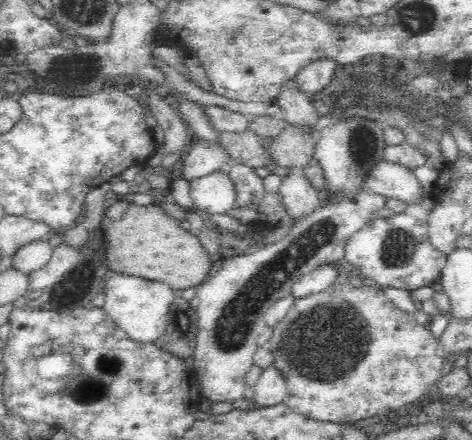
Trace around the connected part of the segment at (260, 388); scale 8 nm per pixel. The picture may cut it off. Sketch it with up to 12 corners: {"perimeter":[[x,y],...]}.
{"perimeter":[[275,364],[250,389],[256,407],[281,403],[287,382]]}

